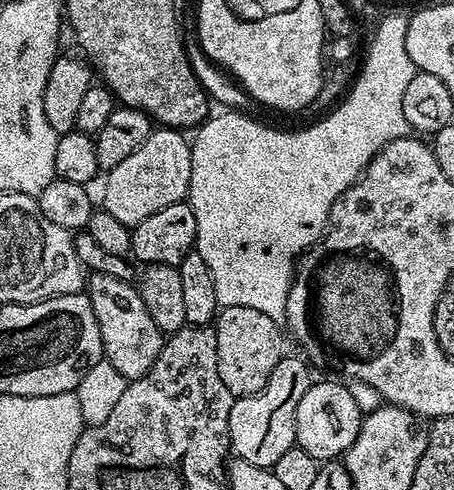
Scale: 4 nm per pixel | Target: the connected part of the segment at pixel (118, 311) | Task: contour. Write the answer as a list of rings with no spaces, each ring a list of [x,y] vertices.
[[[93,273],[87,279],[87,294],[91,309],[95,309],[95,321],[99,321],[103,359],[113,365],[126,381],[143,377],[151,365],[155,365],[155,357],[159,357],[163,333],[155,321],[151,321],[151,313],[147,313],[140,291],[133,283]]]

